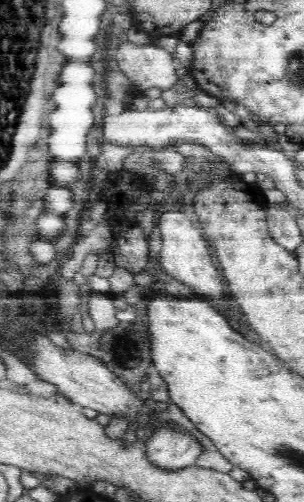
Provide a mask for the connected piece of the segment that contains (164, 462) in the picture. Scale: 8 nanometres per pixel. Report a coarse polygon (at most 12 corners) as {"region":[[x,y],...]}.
{"region":[[180,426],[145,440],[154,468],[187,469],[202,448]]}

